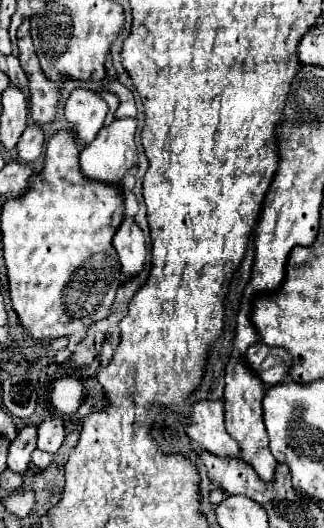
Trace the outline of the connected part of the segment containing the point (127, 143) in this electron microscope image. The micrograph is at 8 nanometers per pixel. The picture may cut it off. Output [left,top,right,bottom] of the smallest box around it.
[80,117,138,189]

